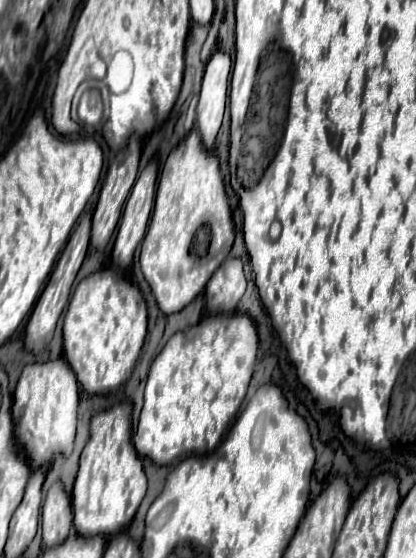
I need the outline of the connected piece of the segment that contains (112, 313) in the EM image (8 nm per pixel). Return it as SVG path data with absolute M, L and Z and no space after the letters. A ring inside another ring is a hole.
M98 271L80 281L64 317L64 355L86 393L108 395L134 373L148 333L146 301L136 285L116 271Z

